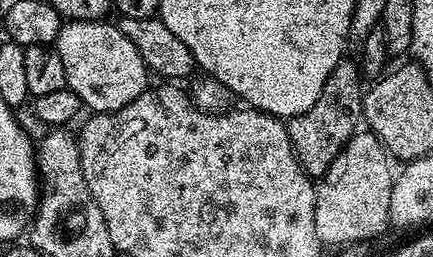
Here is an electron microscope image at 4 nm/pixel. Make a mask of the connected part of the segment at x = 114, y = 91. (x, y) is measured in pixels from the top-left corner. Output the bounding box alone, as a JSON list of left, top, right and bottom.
[54,21,149,114]

